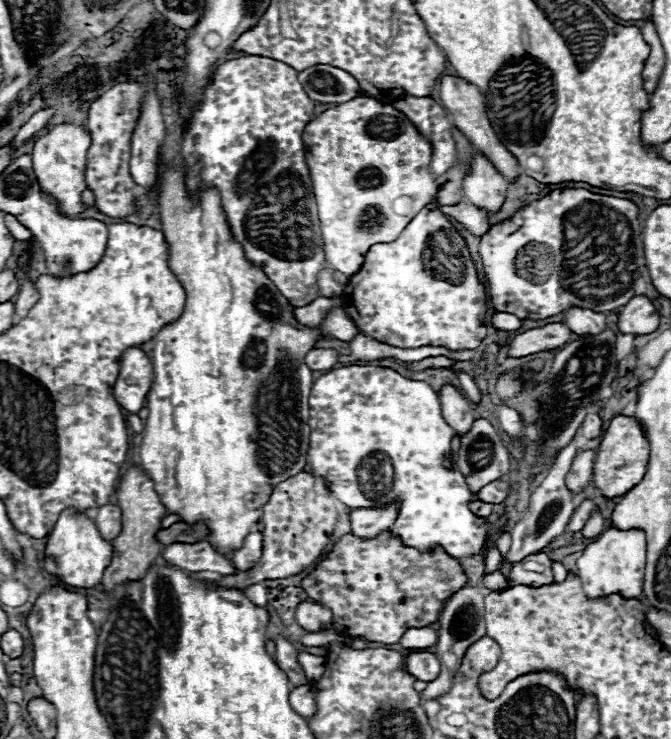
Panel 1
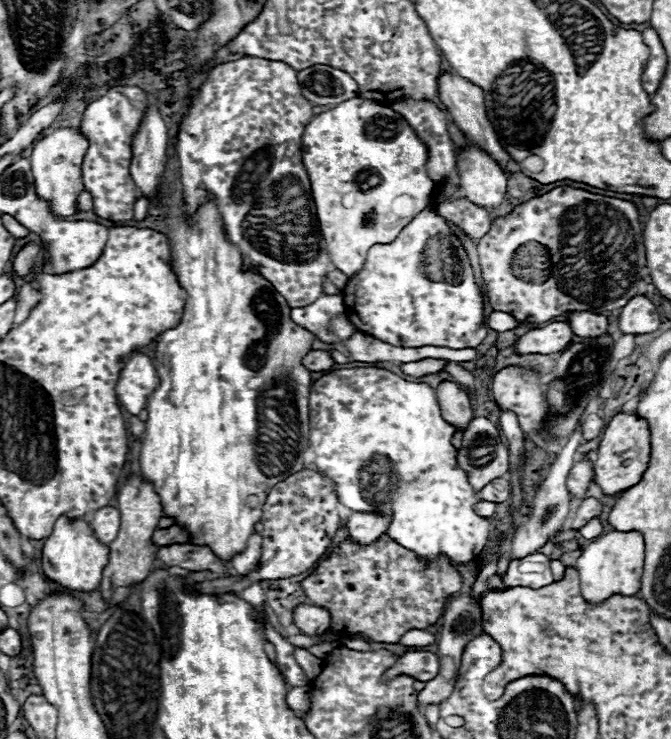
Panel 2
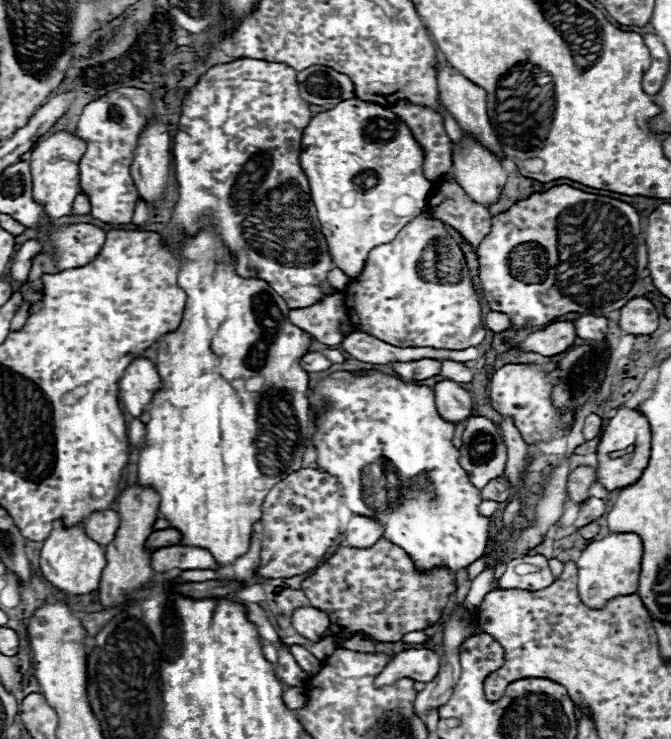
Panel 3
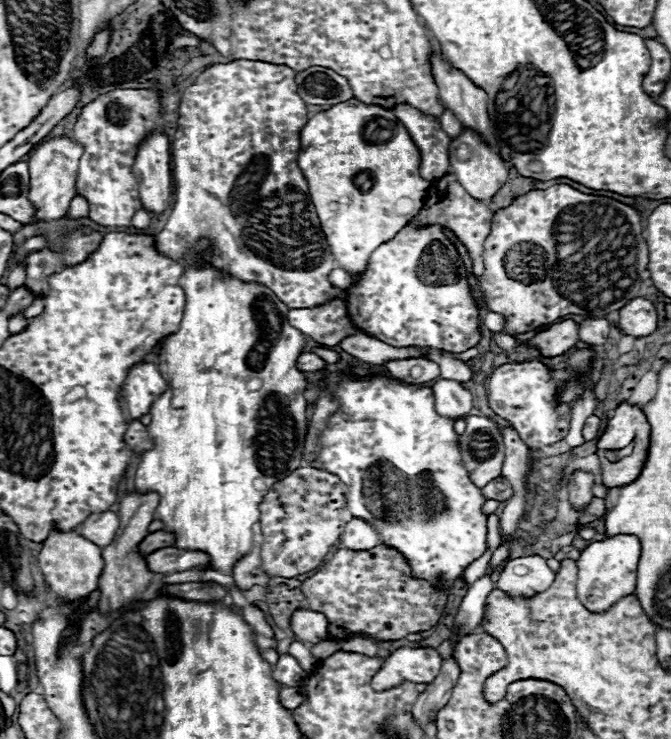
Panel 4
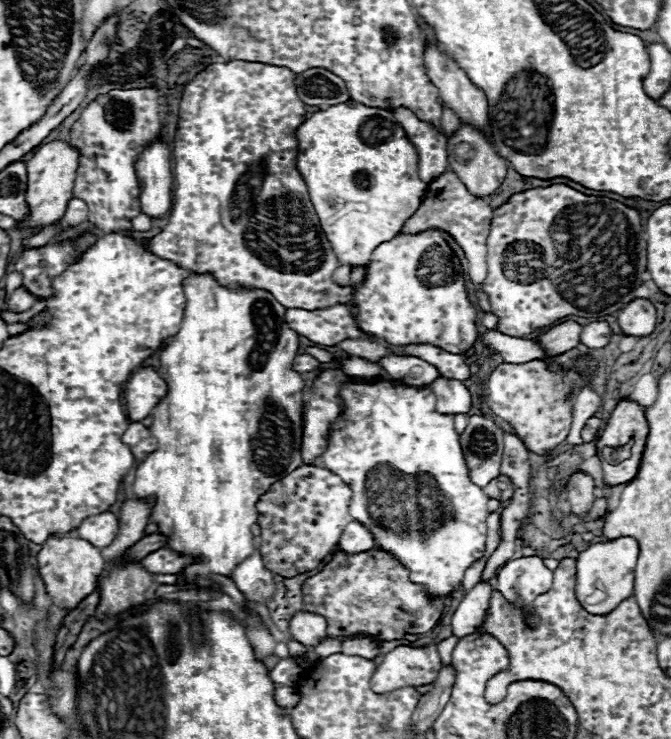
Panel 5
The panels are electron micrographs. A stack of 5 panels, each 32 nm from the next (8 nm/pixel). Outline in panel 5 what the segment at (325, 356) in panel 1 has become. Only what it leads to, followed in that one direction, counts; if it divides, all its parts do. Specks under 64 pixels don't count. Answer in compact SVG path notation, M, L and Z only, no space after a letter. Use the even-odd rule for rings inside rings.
M298 354L298 356L296 356L296 360L292 362L292 368L294 368L296 372L304 374L304 372L312 372L318 364L320 364L320 362L316 362L314 358L310 358L308 354Z

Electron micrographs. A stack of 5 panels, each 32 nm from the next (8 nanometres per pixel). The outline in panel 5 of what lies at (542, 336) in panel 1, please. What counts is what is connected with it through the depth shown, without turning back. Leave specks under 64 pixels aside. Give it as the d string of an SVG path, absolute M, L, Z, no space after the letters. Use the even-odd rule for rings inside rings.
M562 322L554 328L550 328L548 332L544 332L542 336L538 336L538 340L552 352L552 354L562 354L570 348L576 348L580 344L580 334L582 334L582 326L578 322Z

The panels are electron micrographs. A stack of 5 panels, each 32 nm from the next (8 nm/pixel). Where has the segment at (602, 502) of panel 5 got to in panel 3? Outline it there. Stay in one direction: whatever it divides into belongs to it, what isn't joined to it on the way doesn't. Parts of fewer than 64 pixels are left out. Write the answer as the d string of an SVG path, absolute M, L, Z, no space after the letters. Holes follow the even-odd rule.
M590 498L588 502L584 502L580 506L580 512L578 512L578 518L576 518L574 526L582 528L582 526L594 522L596 518L600 518L604 514L604 510L606 510L606 506L604 506L604 502L600 498Z

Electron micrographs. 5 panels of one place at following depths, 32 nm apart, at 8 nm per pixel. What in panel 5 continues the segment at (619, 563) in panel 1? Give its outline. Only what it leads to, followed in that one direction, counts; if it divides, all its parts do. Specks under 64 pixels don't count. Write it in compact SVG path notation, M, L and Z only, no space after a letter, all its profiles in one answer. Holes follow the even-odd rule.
M618 538L614 542L598 542L580 552L576 558L576 598L582 608L592 614L608 614L622 600L632 596L634 568L638 560L638 542L634 538Z

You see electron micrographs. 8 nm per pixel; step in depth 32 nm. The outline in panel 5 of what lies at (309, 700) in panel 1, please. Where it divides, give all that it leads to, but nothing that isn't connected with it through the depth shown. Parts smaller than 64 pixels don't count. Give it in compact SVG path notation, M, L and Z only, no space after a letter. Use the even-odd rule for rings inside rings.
M276 686L276 704L280 704L282 708L292 708L298 704L298 700L300 700L300 696L296 694L296 688Z

